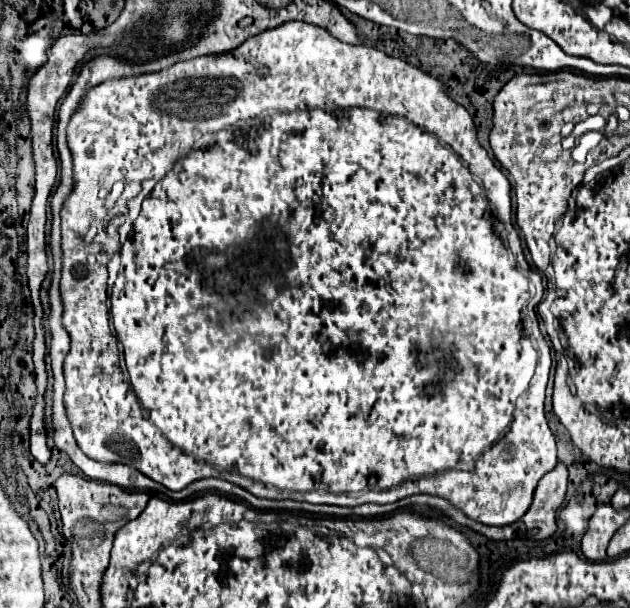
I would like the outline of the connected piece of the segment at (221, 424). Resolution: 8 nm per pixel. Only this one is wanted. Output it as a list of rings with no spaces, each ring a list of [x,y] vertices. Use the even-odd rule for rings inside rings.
[[[290,20],[290,22],[282,22],[280,26],[268,28],[268,30],[260,32],[260,34],[256,34],[256,36],[250,36],[248,40],[244,40],[238,48],[230,50],[228,54],[200,56],[200,58],[192,58],[192,60],[186,60],[186,62],[176,62],[174,66],[170,66],[166,70],[160,70],[160,72],[152,72],[152,74],[138,74],[138,76],[104,80],[102,84],[90,88],[80,98],[78,110],[72,114],[70,124],[66,128],[66,136],[68,136],[68,148],[72,152],[74,188],[68,194],[68,198],[64,200],[64,206],[60,210],[60,218],[62,218],[62,240],[60,240],[60,244],[62,244],[62,280],[60,280],[60,298],[62,298],[62,304],[64,304],[62,326],[64,326],[64,330],[70,336],[70,350],[68,350],[66,358],[64,358],[64,380],[66,380],[64,406],[66,406],[66,414],[68,414],[74,438],[76,438],[76,442],[82,448],[84,454],[88,454],[90,458],[100,460],[100,462],[130,464],[136,470],[140,470],[142,474],[146,474],[148,478],[152,478],[154,482],[166,486],[168,490],[182,490],[190,482],[196,482],[198,478],[214,476],[214,478],[230,480],[230,482],[238,484],[238,486],[259,498],[271,500],[306,500],[306,502],[314,502],[314,504],[356,506],[356,504],[364,504],[364,502],[376,502],[376,504],[396,502],[396,500],[400,500],[404,496],[412,496],[412,494],[436,494],[436,496],[442,496],[442,498],[454,502],[454,506],[458,506],[468,518],[478,520],[482,524],[490,524],[490,526],[508,526],[508,524],[514,524],[516,520],[520,520],[526,514],[526,510],[532,504],[532,496],[534,496],[538,480],[546,472],[554,470],[554,466],[558,464],[558,458],[556,458],[556,438],[554,438],[552,430],[548,428],[548,420],[546,420],[544,409],[545,391],[552,361],[551,347],[541,334],[536,312],[536,306],[542,301],[544,296],[542,277],[525,260],[518,232],[516,232],[516,228],[513,226],[511,219],[510,182],[506,180],[502,170],[490,160],[488,152],[478,144],[476,126],[474,126],[474,120],[472,120],[470,112],[462,104],[454,102],[448,96],[444,84],[438,78],[434,78],[432,74],[428,74],[428,72],[424,72],[424,70],[420,70],[420,68],[416,68],[416,66],[412,66],[412,64],[408,64],[408,62],[404,62],[400,58],[388,56],[388,54],[384,54],[378,48],[344,44],[344,42],[336,40],[334,36],[330,36],[326,30],[322,30],[318,26],[310,26],[306,22]],[[262,162],[268,164],[268,168],[270,168],[268,174],[262,168],[256,168]],[[122,361],[125,362],[129,376],[128,381],[123,374]],[[468,462],[470,464],[474,462],[474,468],[470,472],[468,470],[456,470],[458,464],[468,464]]]

